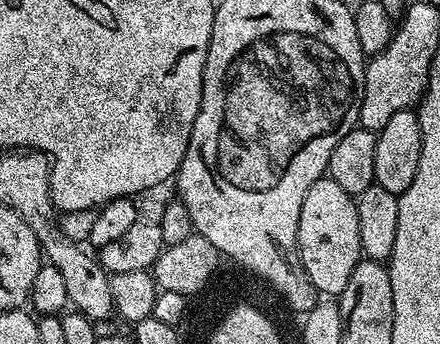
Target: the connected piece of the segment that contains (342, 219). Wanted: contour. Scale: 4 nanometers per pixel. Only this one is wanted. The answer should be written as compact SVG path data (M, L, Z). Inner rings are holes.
M329 177L316 180L312 189L308 189L308 197L304 197L304 205L300 205L298 252L312 285L326 297L342 294L344 285L348 285L348 277L352 277L352 269L356 269L356 265L364 258L360 245L360 217L356 217L355 196L344 193L344 189L340 189L340 185L336 185L336 181Z

